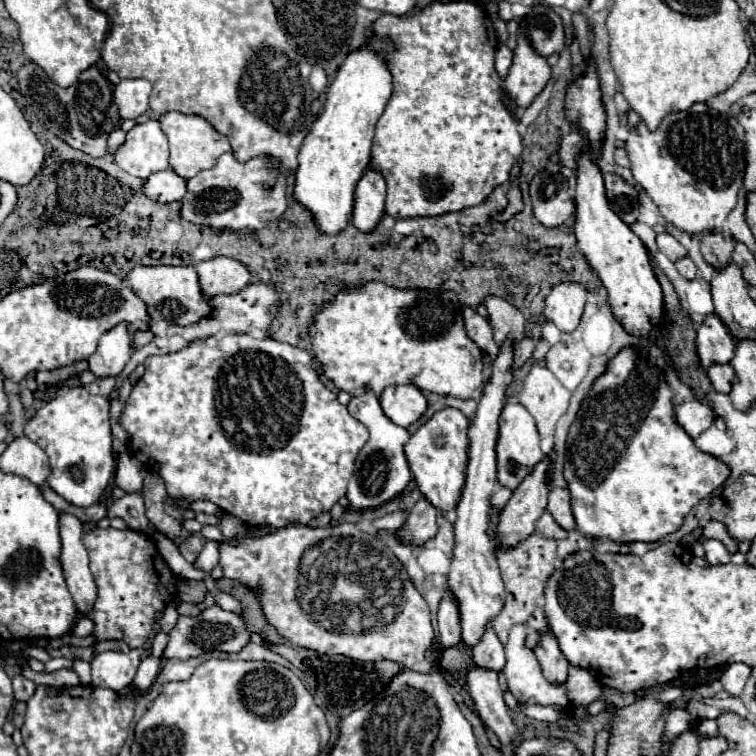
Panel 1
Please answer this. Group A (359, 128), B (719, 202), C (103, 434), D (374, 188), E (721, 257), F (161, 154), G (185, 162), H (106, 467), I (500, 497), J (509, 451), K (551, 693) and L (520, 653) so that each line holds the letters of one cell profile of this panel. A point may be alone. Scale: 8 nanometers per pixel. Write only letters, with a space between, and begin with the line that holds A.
A
B
C H
D
E
F
G
I
J
K L

